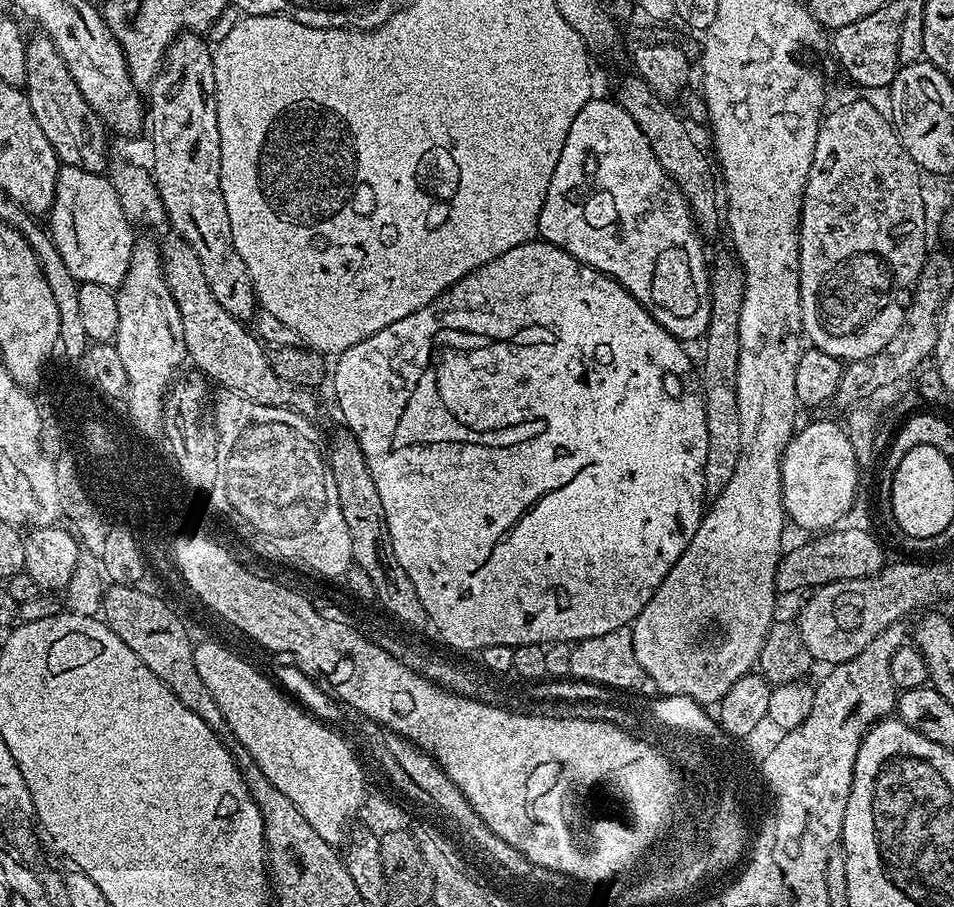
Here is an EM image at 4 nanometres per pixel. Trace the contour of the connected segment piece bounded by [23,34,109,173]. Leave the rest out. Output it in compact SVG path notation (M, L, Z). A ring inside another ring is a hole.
M43 34L35 35L29 35L24 46L28 77L23 86L34 116L46 134L47 141L57 152L61 165L103 173L109 167L108 156L104 153L106 125L100 115L92 109L90 102L82 98L78 82L74 82L66 62L62 62L62 54L58 54L52 39Z

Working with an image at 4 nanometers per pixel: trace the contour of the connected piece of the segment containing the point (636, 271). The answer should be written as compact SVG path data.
M593 98L587 100L586 106L582 106L578 110L578 118L574 118L574 122L570 122L570 134L566 134L564 153L562 158L558 158L558 166L554 166L554 178L550 178L550 190L546 190L546 202L542 206L538 226L540 227L539 239L566 250L571 256L578 258L578 262L617 280L629 294L638 298L641 306L671 336L675 336L681 342L699 341L703 337L710 322L710 286L708 285L710 264L706 258L704 261L705 241L702 239L696 223L692 221L692 211L688 209L686 198L680 193L678 186L670 178L670 174L666 174L666 170L662 170L658 158L654 158L654 150L650 150L650 142L646 142L646 134L642 134L642 130L638 130L638 122L634 122L634 118L630 118L630 114L626 114L624 107L616 103L615 99Z

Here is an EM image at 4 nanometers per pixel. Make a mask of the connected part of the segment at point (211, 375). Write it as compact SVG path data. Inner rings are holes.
M172 238L168 245L163 245L162 259L166 286L170 286L170 294L178 306L188 360L196 363L193 364L195 371L208 377L213 385L220 384L216 386L223 391L242 394L242 398L250 398L250 402L289 408L291 412L316 418L320 412L317 393L310 388L299 388L290 382L282 382L282 378L274 374L274 366L270 366L265 345L249 329L247 332L244 329L247 327L241 321L226 314L226 310L218 306L218 298L210 294L206 274L202 274L202 262L198 262L198 254L194 254L191 246L185 240Z

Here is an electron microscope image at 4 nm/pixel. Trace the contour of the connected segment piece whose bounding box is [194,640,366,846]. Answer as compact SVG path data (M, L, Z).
M204 640L194 647L194 666L198 666L198 674L202 682L206 682L206 690L214 694L214 702L218 702L218 710L222 710L224 720L228 723L235 743L243 746L254 758L256 765L298 806L302 818L318 830L326 842L333 846L345 843L344 835L348 832L348 823L365 807L366 790L364 790L365 765L354 751L353 745L343 735L341 737L335 727L329 726L322 719L305 711L300 704L293 702L267 675L263 676L252 664L247 664L240 656L235 656L228 648L215 644L212 640Z

